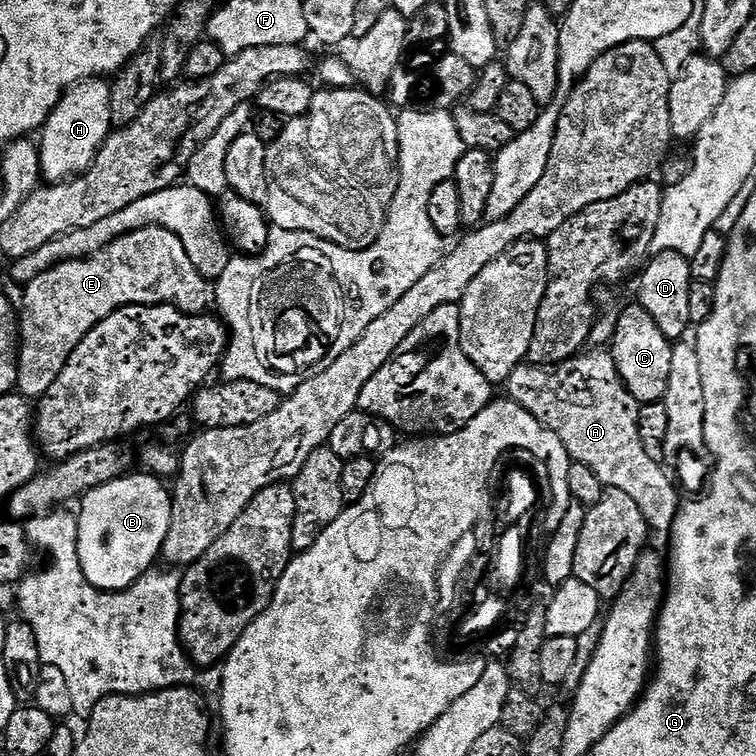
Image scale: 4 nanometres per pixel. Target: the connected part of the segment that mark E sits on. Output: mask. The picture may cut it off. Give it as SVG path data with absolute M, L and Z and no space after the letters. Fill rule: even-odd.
M150 226L142 230L128 232L110 242L93 256L81 260L64 260L53 268L47 268L38 278L23 285L24 297L18 300L18 359L16 362L16 388L25 398L39 398L54 386L62 366L74 354L78 342L119 308L129 308L131 304L171 304L185 314L200 314L210 304L210 284L190 262L186 246L166 228Z

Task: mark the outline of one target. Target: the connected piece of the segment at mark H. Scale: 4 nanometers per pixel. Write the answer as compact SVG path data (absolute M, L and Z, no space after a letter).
M104 78L83 80L69 88L58 106L54 106L50 118L38 133L40 175L48 184L67 182L85 172L94 162L98 150L114 130L110 118L111 89L111 83Z

